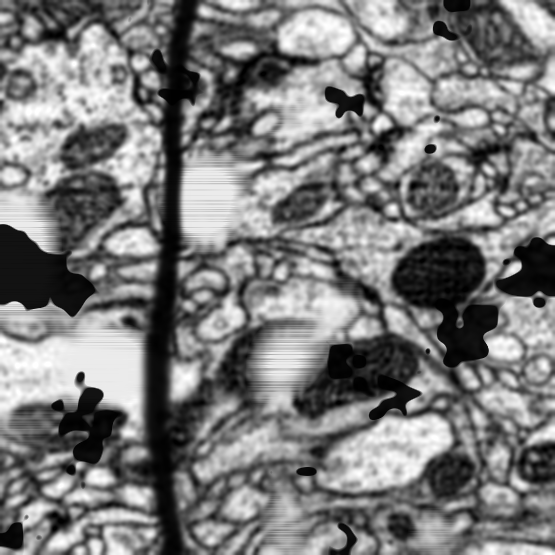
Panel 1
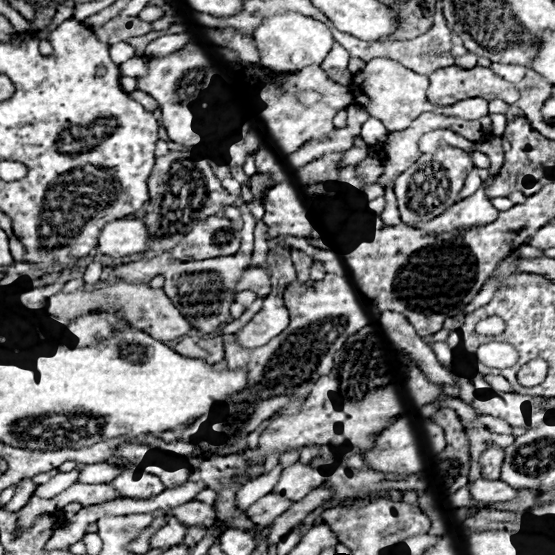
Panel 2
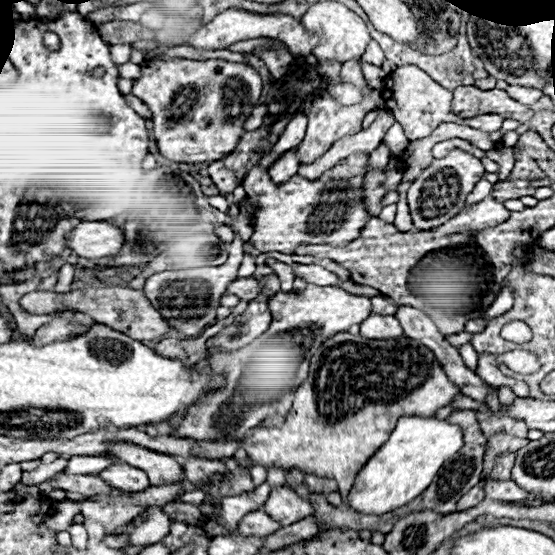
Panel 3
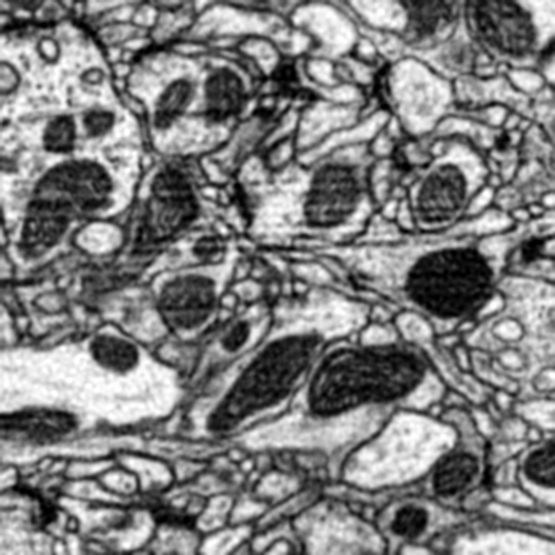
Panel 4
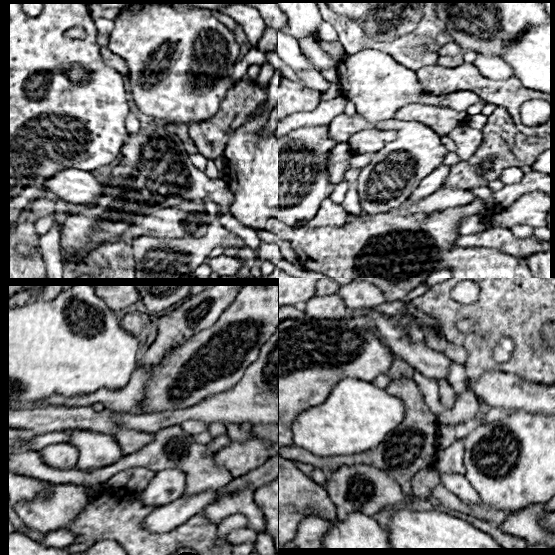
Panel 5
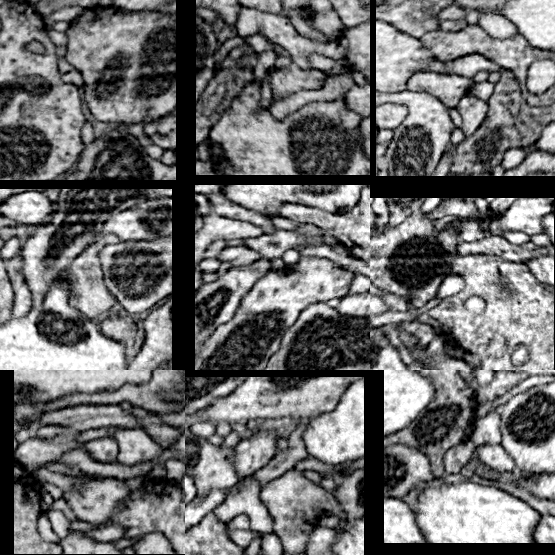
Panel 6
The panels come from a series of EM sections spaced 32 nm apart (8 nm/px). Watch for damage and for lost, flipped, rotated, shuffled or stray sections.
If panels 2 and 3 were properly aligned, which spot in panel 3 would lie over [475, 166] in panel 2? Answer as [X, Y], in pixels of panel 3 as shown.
[486, 171]

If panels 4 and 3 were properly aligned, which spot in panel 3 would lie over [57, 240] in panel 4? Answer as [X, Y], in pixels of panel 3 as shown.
[44, 240]

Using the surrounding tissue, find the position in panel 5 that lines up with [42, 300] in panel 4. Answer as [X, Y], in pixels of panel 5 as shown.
[18, 245]

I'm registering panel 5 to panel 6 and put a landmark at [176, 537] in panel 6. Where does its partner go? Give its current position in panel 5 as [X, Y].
[132, 544]

